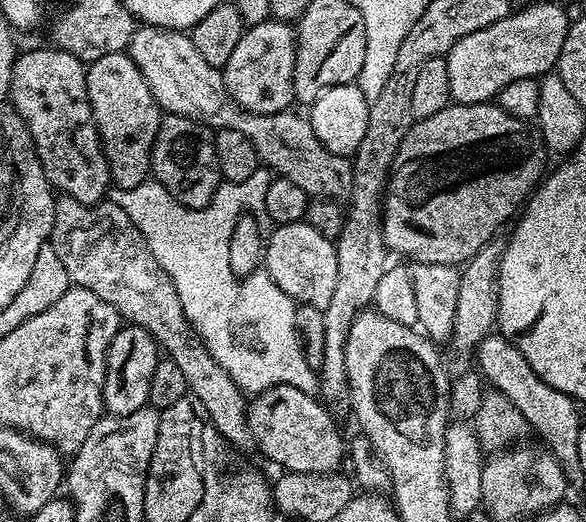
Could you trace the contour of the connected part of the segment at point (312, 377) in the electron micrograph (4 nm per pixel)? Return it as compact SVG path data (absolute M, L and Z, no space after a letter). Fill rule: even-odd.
M258 165L255 173L247 177L247 181L227 183L222 181L217 191L211 197L207 206L199 209L184 207L177 203L171 193L162 183L146 181L135 185L135 189L114 190L111 201L131 217L131 221L143 233L151 253L155 253L155 261L159 261L161 268L171 277L175 285L175 293L179 293L179 305L183 305L183 313L187 317L198 339L204 343L206 349L215 357L223 369L239 385L246 396L252 397L261 391L271 389L275 385L291 385L295 389L303 389L310 393L319 387L319 375L307 365L305 351L301 347L301 337L295 325L295 313L298 304L294 303L264 269L252 271L244 277L238 277L231 269L229 260L229 242L231 233L235 229L235 221L246 213L261 213L265 209L265 194L271 178L268 167Z

